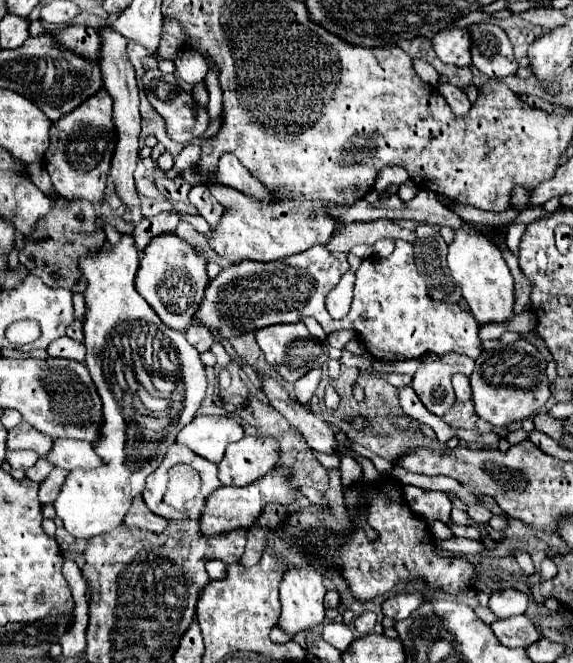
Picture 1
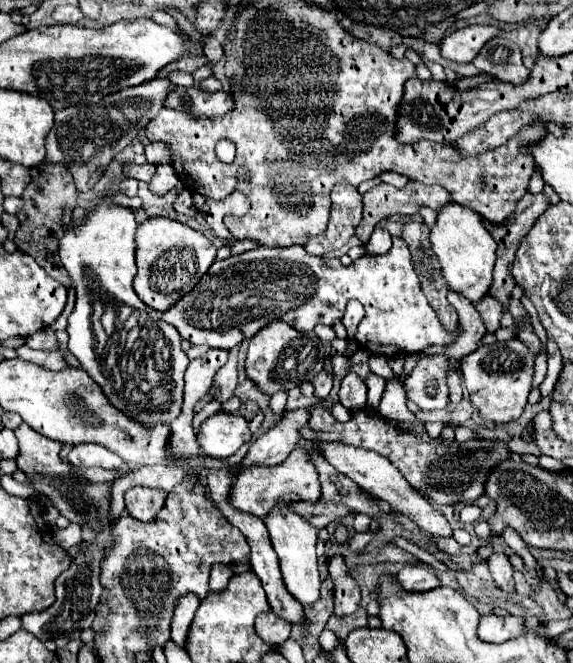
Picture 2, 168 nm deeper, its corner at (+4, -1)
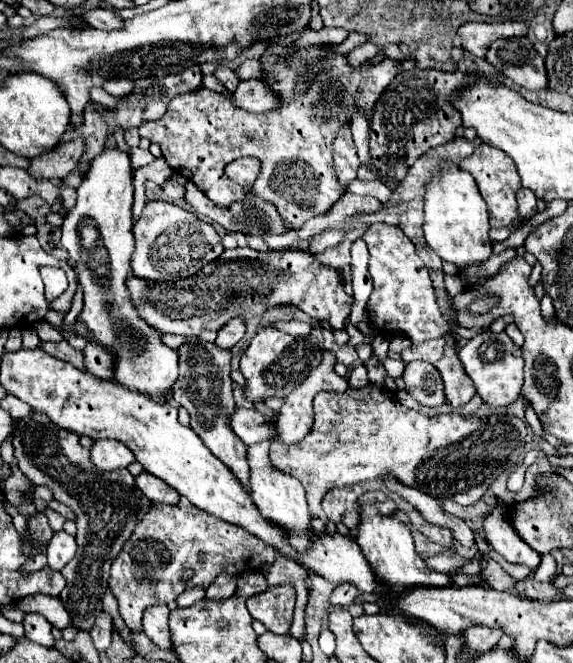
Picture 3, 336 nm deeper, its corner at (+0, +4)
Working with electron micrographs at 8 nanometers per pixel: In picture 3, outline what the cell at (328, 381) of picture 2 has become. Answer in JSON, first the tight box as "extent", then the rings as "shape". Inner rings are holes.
{"extent":[271,383,527,533],"shape":[[[371,383],[361,389],[347,387],[343,393],[319,393],[313,403],[313,429],[291,445],[271,441],[271,461],[305,485],[316,533],[326,530],[321,499],[335,485],[343,487],[393,475],[399,483],[435,499],[473,505],[503,471],[517,465],[525,451],[527,423],[509,413],[491,413],[487,417],[447,413],[429,419],[403,407],[393,391]]]}

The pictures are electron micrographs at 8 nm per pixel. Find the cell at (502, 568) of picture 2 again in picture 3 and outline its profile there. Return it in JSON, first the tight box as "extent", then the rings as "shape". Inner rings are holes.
{"extent":[483,501,541,567],"shape":[[[497,501],[489,507],[489,513],[483,517],[483,531],[487,541],[511,563],[523,563],[527,567],[537,567],[535,561],[541,561],[541,555],[531,549],[511,523],[511,503]]]}

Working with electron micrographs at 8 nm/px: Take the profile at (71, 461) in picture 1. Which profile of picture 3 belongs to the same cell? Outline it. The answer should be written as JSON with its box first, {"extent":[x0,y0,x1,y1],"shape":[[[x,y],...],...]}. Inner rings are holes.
{"extent":[91,439,135,471],"shape":[[[107,439],[107,441],[93,443],[91,461],[95,461],[95,465],[99,465],[99,469],[115,471],[115,469],[123,469],[123,467],[131,465],[135,461],[135,455],[123,443]]]}

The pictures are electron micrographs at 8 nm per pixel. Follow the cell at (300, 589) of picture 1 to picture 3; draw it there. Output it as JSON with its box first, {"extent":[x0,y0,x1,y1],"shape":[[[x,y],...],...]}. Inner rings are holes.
{"extent":[245,441,311,549],"shape":[[[271,441],[249,445],[245,451],[247,461],[249,461],[249,487],[251,487],[253,503],[259,507],[263,517],[267,517],[269,521],[275,521],[287,529],[291,547],[307,549],[305,537],[307,537],[307,533],[311,533],[311,525],[309,525],[309,509],[305,503],[305,489],[299,479],[273,467],[273,463],[269,459],[269,443]]]}

